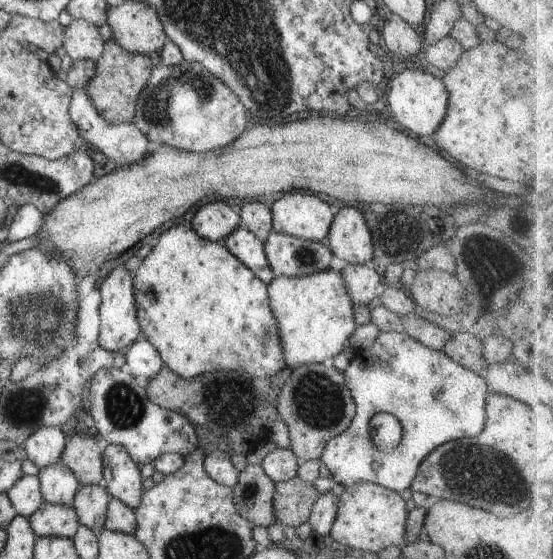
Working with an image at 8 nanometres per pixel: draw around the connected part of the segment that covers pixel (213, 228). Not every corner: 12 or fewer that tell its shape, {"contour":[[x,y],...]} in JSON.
{"contour":[[226,201],[203,205],[192,229],[222,241],[240,226]]}

